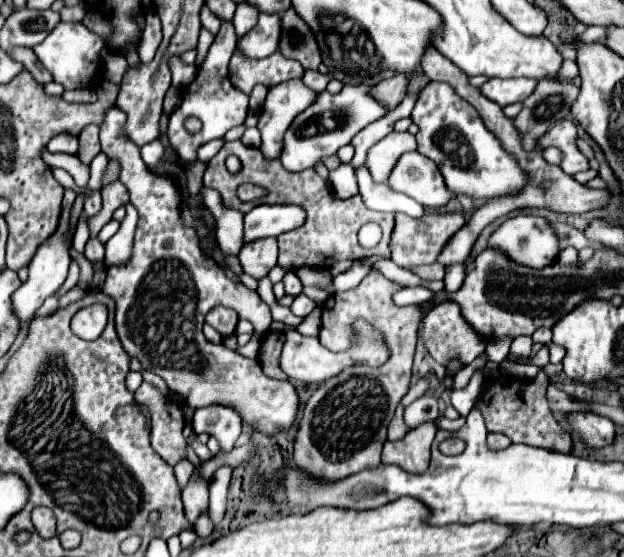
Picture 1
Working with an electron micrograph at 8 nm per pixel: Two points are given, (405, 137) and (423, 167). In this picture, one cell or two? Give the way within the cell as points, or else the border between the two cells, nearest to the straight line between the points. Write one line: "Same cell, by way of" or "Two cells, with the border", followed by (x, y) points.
Two cells, with the border (387, 183), (390, 171), (393, 170), (393, 168), (396, 166), (397, 160), (403, 154), (406, 154), (407, 152), (412, 152), (413, 150), (417, 149)

